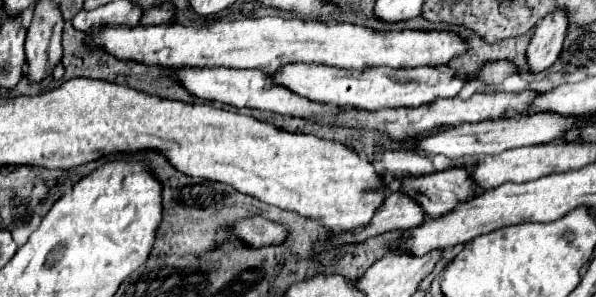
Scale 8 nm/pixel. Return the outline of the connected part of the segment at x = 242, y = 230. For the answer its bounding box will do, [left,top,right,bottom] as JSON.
[232,217,286,247]

